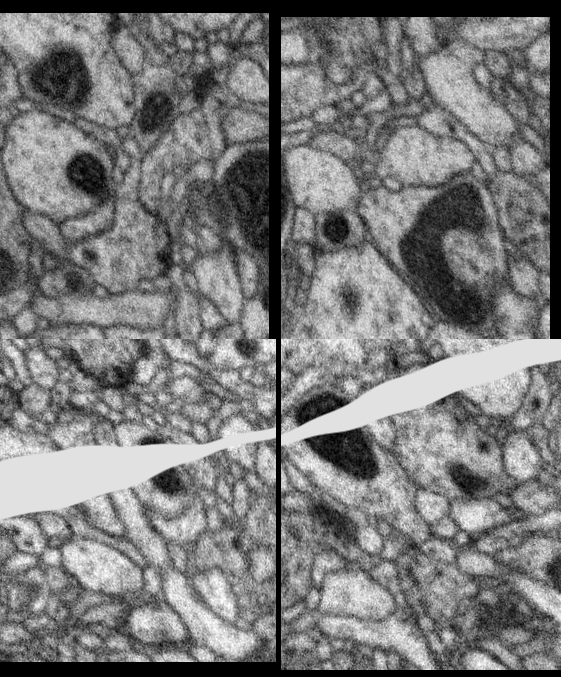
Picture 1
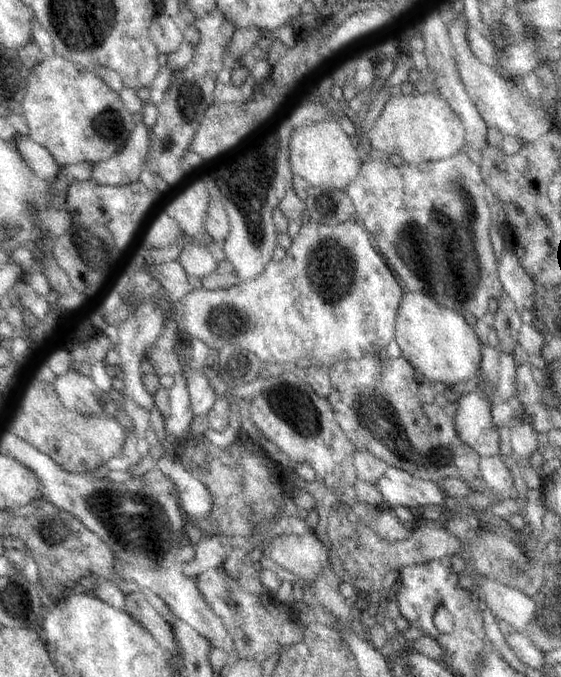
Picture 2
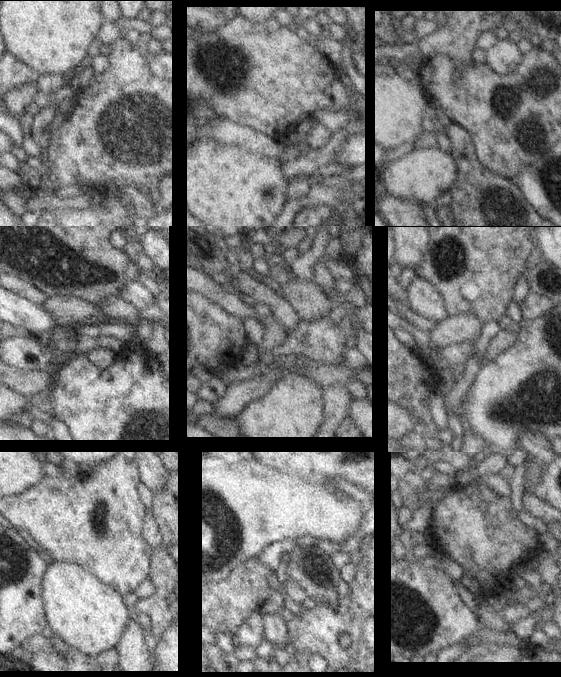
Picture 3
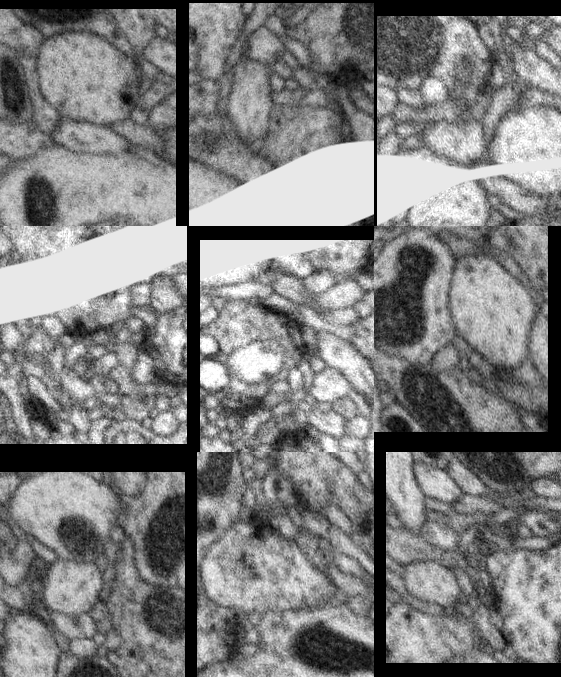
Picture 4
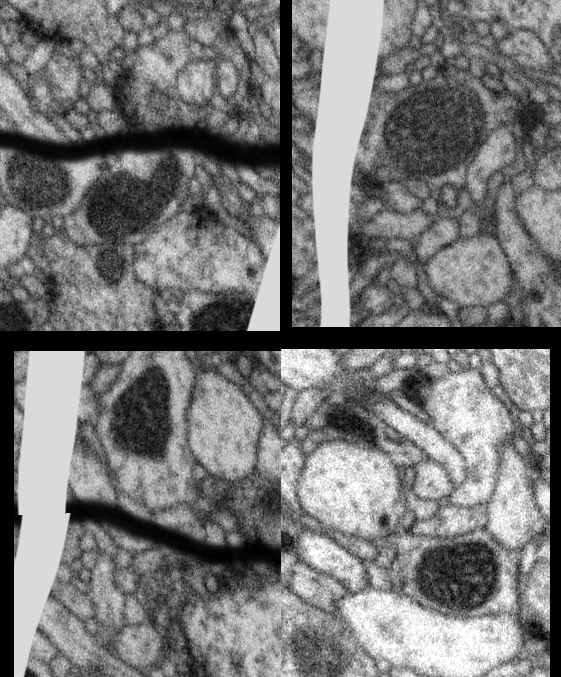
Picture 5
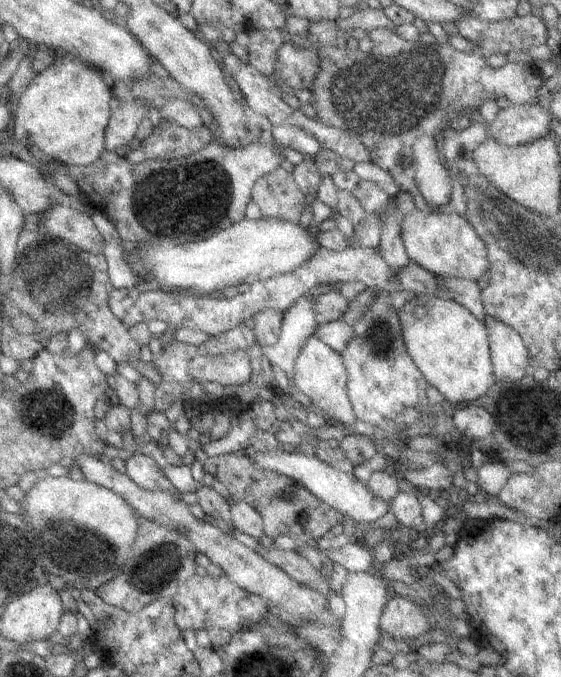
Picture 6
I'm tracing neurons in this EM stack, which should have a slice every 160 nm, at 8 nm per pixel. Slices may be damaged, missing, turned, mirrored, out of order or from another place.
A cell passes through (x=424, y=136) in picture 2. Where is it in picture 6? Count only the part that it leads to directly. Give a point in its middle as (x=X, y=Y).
(x=529, y=175)

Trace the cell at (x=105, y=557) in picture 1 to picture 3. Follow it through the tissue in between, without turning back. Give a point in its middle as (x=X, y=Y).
(x=422, y=175)

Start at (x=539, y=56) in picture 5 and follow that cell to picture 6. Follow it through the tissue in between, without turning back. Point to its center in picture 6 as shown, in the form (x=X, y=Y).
(x=431, y=7)

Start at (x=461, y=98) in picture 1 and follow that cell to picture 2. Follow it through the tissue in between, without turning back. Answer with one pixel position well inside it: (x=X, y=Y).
(x=503, y=105)

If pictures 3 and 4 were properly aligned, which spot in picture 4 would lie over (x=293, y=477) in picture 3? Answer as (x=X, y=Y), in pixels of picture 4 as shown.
(x=119, y=162)

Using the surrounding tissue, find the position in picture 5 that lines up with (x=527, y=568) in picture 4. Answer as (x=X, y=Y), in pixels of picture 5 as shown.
(x=217, y=627)

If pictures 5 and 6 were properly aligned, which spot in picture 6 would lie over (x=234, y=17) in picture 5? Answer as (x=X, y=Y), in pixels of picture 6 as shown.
(x=233, y=314)

